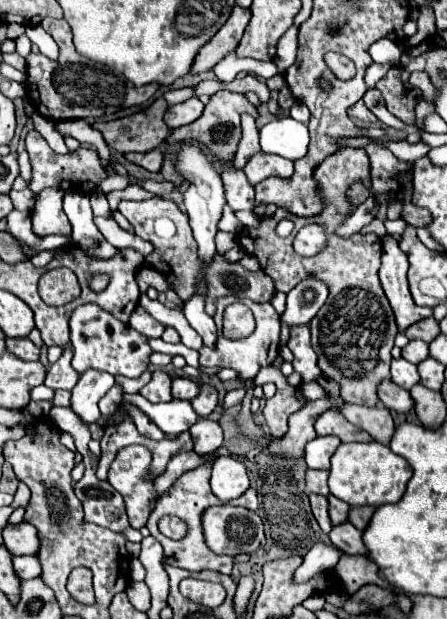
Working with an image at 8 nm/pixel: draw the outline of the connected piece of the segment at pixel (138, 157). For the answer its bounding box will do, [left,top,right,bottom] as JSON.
[125,149,163,173]

